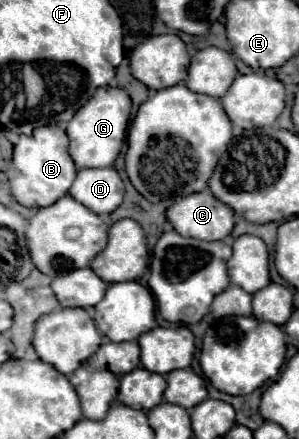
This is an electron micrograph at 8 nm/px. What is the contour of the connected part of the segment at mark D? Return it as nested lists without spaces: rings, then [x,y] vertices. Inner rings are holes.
[[[114,167],[80,169],[70,195],[98,215],[112,213],[122,203],[124,183]]]

